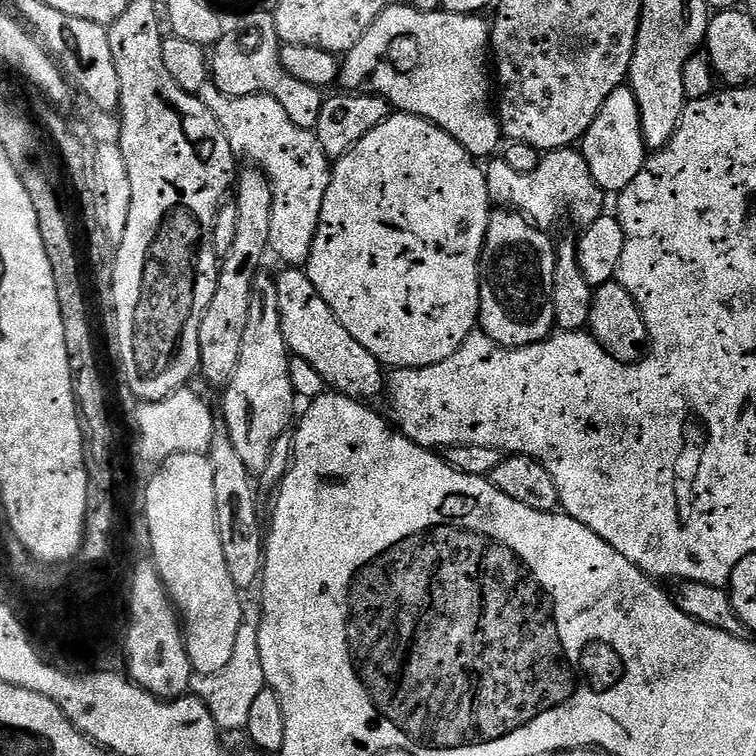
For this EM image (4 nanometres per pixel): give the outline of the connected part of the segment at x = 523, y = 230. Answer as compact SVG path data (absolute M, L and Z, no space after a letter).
M496 210L488 220L488 233L480 255L479 327L504 348L525 348L541 344L554 331L554 266L557 245L547 231L537 228L529 217L515 210Z

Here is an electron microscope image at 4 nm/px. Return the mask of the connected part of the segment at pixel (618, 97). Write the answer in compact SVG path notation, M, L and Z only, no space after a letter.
M621 86L602 102L602 110L598 110L598 118L590 122L590 130L586 130L582 141L582 151L586 158L586 166L590 166L590 174L594 182L604 189L605 193L618 194L644 168L646 149L642 138L642 118L638 114L638 98L634 98L631 88Z

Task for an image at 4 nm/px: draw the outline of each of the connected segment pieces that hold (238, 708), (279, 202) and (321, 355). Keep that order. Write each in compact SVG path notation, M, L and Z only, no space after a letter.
M245 603L240 609L238 622L238 638L234 642L234 654L230 654L230 662L209 676L197 675L193 679L191 691L203 702L206 710L210 710L210 718L225 733L247 729L250 709L258 694L265 688L264 671L262 670L262 654L258 650L258 638L262 626L262 610L260 604Z
M208 83L198 93L201 100L214 114L218 126L226 134L232 151L237 157L248 159L247 163L258 166L264 173L264 177L270 182L272 191L272 209L270 210L270 242L268 247L271 255L280 260L292 260L288 262L307 262L310 258L310 250L314 246L314 234L318 230L318 218L322 214L322 198L326 198L326 186L330 186L332 177L332 164L322 150L315 131L311 128L294 126L290 114L282 110L282 102L278 102L273 96L231 96L222 94L216 85Z
M296 266L289 268L292 268L289 272L275 277L282 334L288 343L289 353L306 358L306 362L310 362L310 366L322 374L325 385L331 391L361 402L372 402L375 396L383 397L386 392L386 372L380 361L358 342L354 342L354 338L350 338L350 330L346 330L346 326L334 318L334 310L330 310L322 294L314 290L314 282L310 282L307 271L300 269L299 272Z

